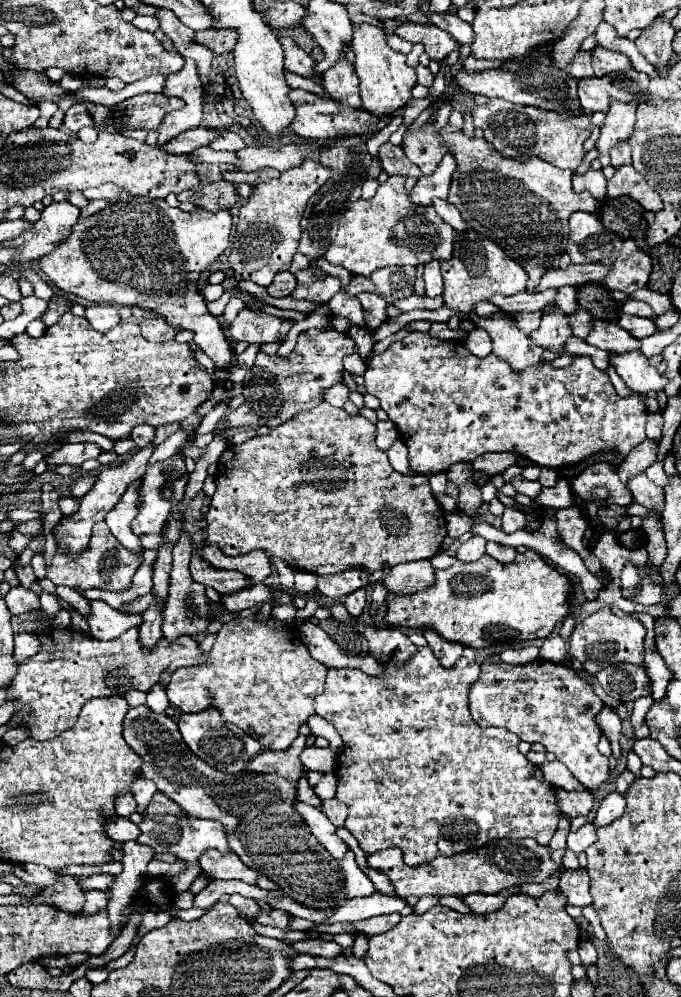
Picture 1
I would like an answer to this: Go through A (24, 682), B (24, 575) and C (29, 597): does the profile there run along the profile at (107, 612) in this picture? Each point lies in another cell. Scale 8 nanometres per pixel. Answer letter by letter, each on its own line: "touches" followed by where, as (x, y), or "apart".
A: touches (115, 637)
B: apart
C: apart

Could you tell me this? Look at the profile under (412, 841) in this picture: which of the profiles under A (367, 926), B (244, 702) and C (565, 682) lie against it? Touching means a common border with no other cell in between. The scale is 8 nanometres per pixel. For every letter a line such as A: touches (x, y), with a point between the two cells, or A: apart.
A: apart
B: touches (320, 692)
C: touches (476, 722)

